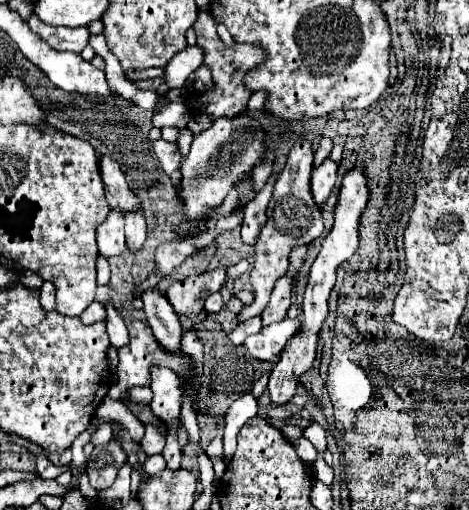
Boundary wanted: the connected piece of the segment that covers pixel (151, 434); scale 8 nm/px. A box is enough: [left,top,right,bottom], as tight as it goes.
[140,425,166,455]

